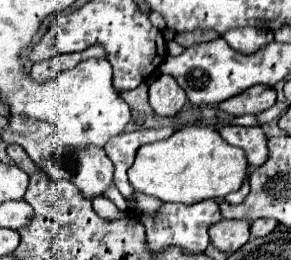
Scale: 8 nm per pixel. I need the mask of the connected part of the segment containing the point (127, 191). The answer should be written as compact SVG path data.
M150 128L150 130L134 130L124 132L108 140L104 146L108 158L114 164L114 186L120 190L120 194L126 198L128 204L136 204L134 200L134 188L128 182L127 170L134 162L134 154L140 146L148 142L158 142L168 136L172 136L174 128Z

